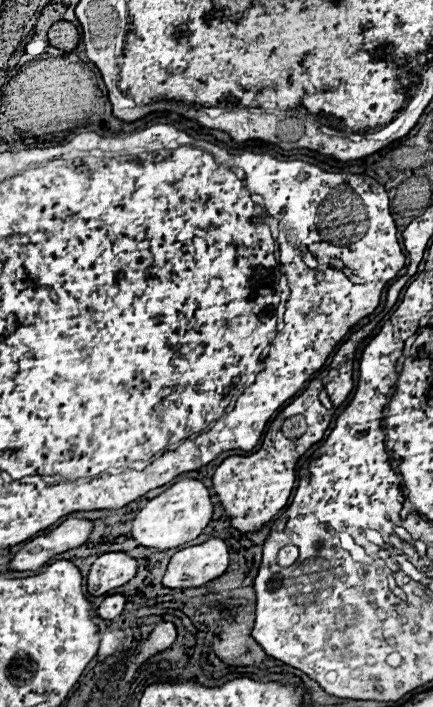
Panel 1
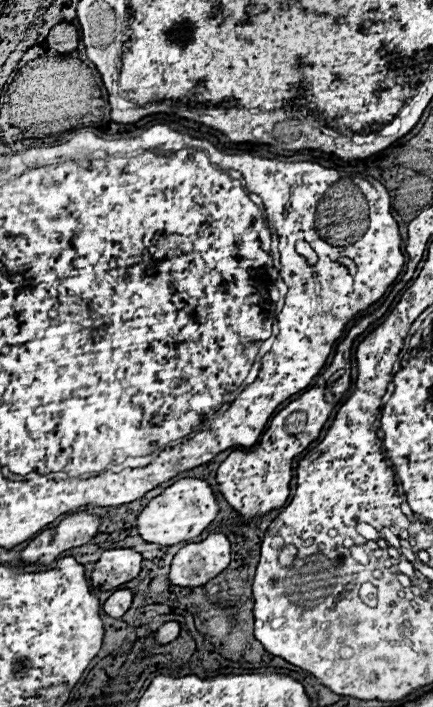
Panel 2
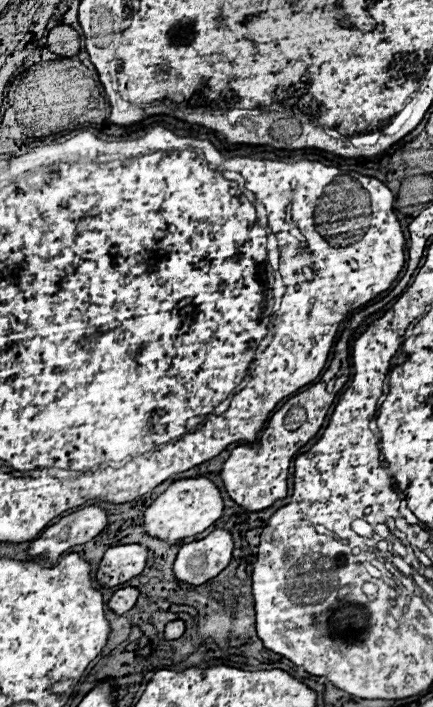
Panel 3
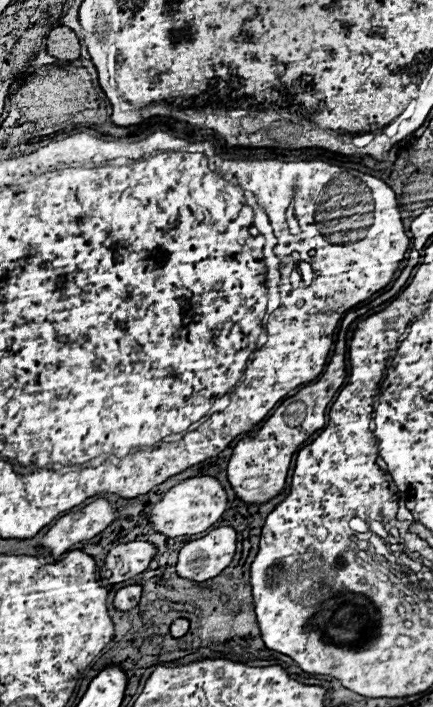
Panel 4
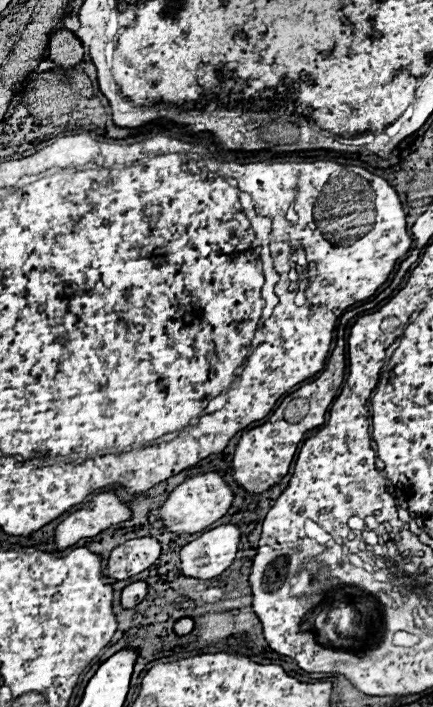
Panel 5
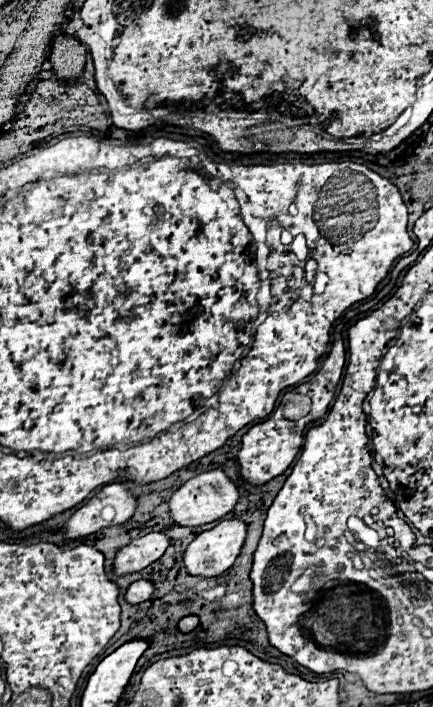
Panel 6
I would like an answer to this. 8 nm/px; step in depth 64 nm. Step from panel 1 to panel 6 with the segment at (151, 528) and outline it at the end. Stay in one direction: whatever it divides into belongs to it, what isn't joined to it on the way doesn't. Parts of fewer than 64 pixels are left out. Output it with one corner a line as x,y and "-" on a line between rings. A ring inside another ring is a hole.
210,470
210,472
190,478
172,494
172,498
168,502
168,514
170,514
174,526
196,528
196,526
210,524
210,522
222,518
236,506
236,502
238,502
238,488
226,478
226,474
222,470

